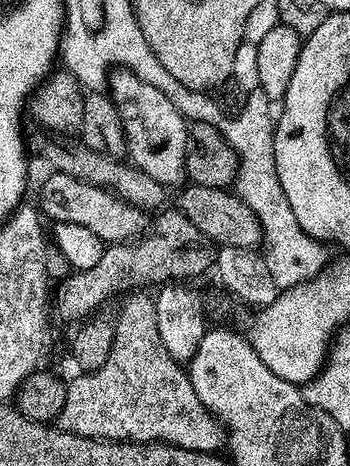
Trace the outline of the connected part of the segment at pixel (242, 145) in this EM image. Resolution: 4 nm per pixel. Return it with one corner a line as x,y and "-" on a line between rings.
125,25
125,37
133,37
133,41
125,41
125,49
121,49
121,41
113,41
109,33
105,33
105,37
97,37
97,41
93,41
93,49
97,49
96,64
101,67
104,65
124,67
139,79
143,79
143,83
157,87
163,95
167,95
167,99
171,99
171,103
175,103
177,110
190,122
202,121
217,127
217,130
227,139
229,146
237,152
235,192
243,203
247,203
247,207
251,207
251,211
255,211
259,219
263,238
263,256
278,290
284,291
290,289
292,285
303,283
307,280
305,261
301,257
293,257
293,253
307,252
310,242
305,239
292,241
289,238
300,238
302,231
295,219
295,211
291,211
291,203
287,203
287,195
283,195
283,187
275,171
275,139
273,138
275,109
270,99
263,92
250,92
247,97
249,102
242,107
241,113
235,114
234,117
221,117
220,107
209,98
212,96
208,92
183,87
183,83
179,83
175,75
167,72
167,67
159,63
155,51
151,51
147,39
143,39
141,29
129,29
129,25

